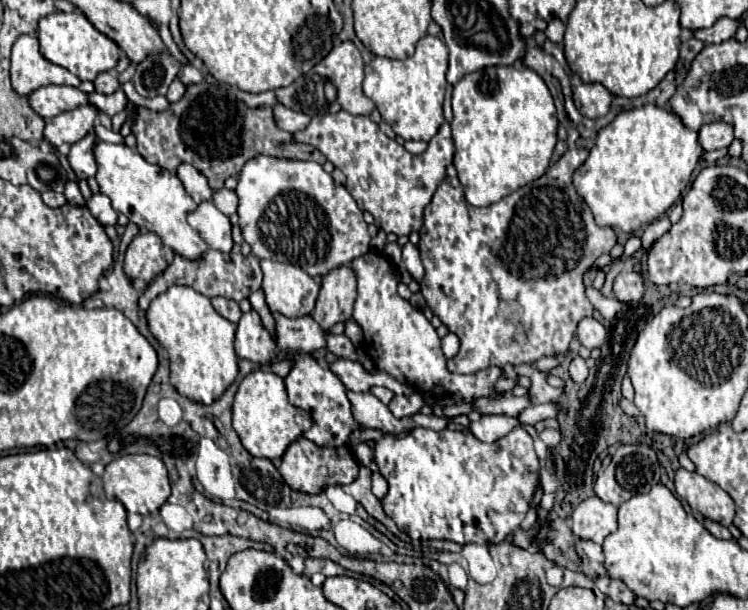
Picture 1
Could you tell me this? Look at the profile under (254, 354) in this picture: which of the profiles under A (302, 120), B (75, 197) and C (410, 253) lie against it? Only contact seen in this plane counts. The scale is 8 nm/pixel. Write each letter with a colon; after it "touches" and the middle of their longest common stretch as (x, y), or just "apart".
A: apart
B: apart
C: apart

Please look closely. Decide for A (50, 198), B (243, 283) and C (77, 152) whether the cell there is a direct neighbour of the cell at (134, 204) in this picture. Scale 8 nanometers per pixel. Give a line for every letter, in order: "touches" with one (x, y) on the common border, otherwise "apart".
A: apart
B: touches (188, 258)
C: touches (93, 158)

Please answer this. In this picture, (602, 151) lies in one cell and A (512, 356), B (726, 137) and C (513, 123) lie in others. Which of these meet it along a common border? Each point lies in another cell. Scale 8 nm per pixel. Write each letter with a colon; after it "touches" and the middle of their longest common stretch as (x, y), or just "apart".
A: touches (584, 200)
B: touches (698, 142)
C: apart

